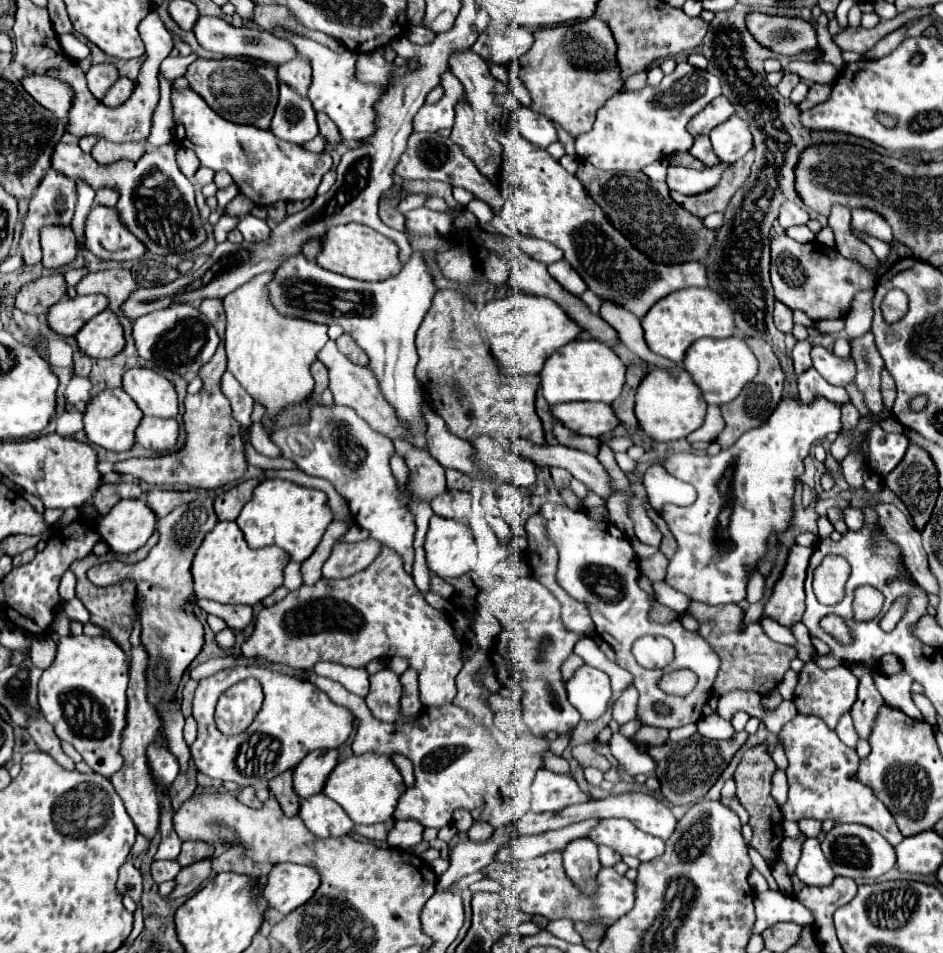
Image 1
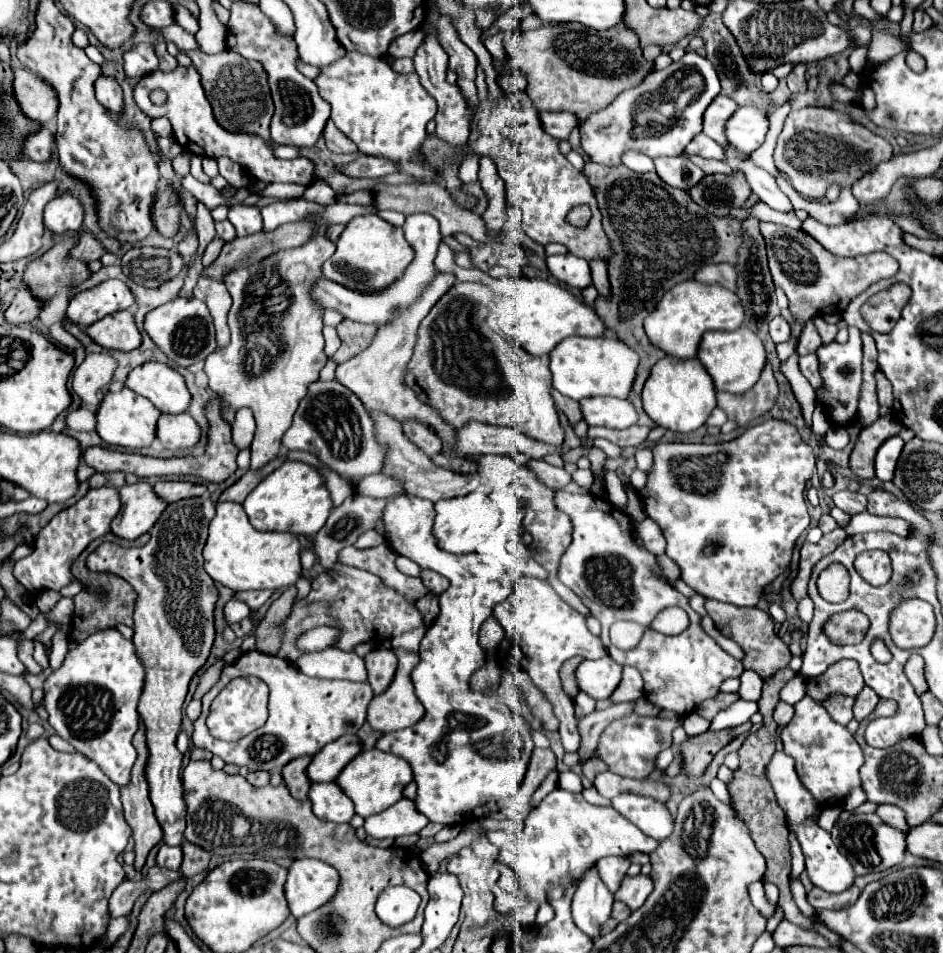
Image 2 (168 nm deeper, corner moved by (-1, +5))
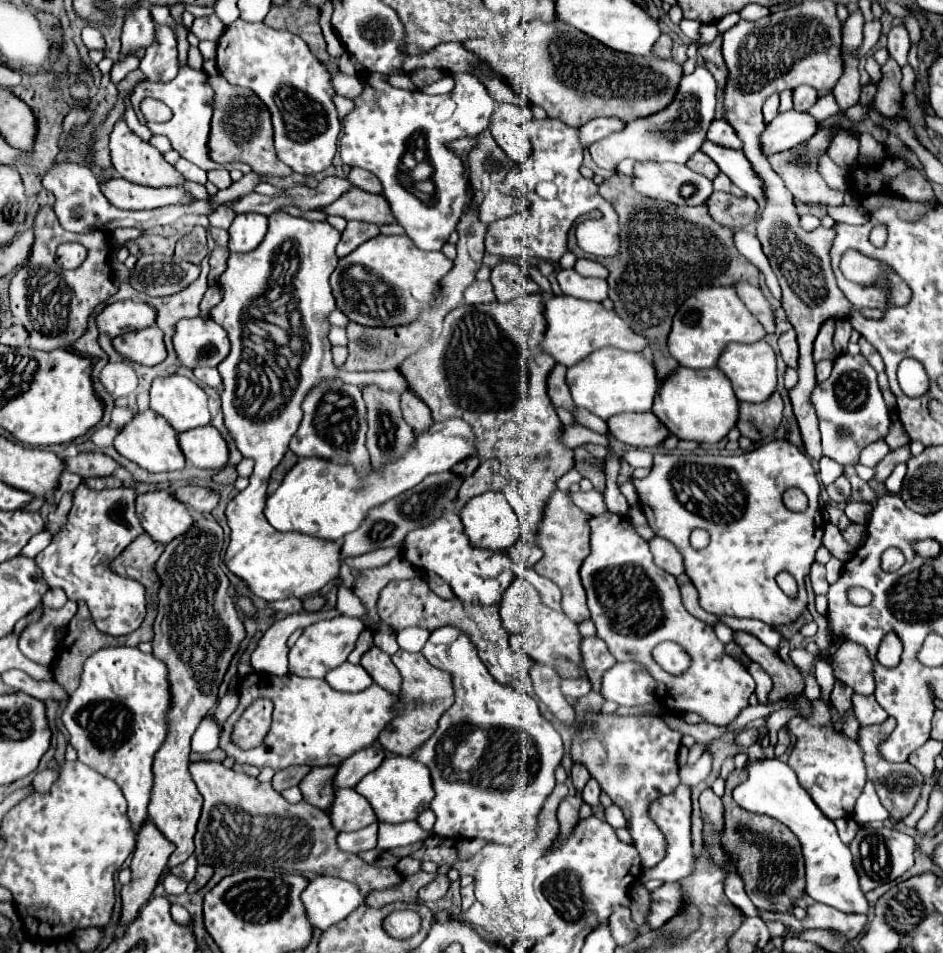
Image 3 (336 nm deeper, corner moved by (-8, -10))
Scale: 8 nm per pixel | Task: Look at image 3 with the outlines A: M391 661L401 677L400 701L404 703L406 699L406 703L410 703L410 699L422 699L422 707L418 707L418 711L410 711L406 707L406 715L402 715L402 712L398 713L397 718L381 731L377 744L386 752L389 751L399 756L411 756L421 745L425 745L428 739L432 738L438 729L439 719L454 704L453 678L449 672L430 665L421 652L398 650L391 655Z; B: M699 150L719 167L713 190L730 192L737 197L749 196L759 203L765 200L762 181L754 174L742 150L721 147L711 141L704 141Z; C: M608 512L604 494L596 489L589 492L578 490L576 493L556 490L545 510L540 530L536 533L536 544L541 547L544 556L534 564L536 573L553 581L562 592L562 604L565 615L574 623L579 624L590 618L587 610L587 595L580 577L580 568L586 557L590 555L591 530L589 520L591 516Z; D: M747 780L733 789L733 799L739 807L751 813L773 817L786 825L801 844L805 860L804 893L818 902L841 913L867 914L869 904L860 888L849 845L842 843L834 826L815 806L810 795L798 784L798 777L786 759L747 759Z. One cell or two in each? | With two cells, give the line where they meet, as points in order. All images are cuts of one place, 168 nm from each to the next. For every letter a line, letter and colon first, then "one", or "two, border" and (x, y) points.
A: one
B: two, border (719, 172), (721, 171), (746, 195)
C: two, border (571, 493), (571, 499), (591, 515)
D: one

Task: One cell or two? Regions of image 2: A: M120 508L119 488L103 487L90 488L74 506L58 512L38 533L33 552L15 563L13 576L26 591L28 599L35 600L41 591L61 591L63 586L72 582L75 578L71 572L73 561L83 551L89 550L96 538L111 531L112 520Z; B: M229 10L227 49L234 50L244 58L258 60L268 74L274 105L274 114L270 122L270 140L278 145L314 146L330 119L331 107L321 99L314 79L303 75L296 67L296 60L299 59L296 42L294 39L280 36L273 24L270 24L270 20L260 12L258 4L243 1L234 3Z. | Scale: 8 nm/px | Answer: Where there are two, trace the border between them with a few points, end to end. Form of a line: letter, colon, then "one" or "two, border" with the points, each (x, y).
A: one
B: one

